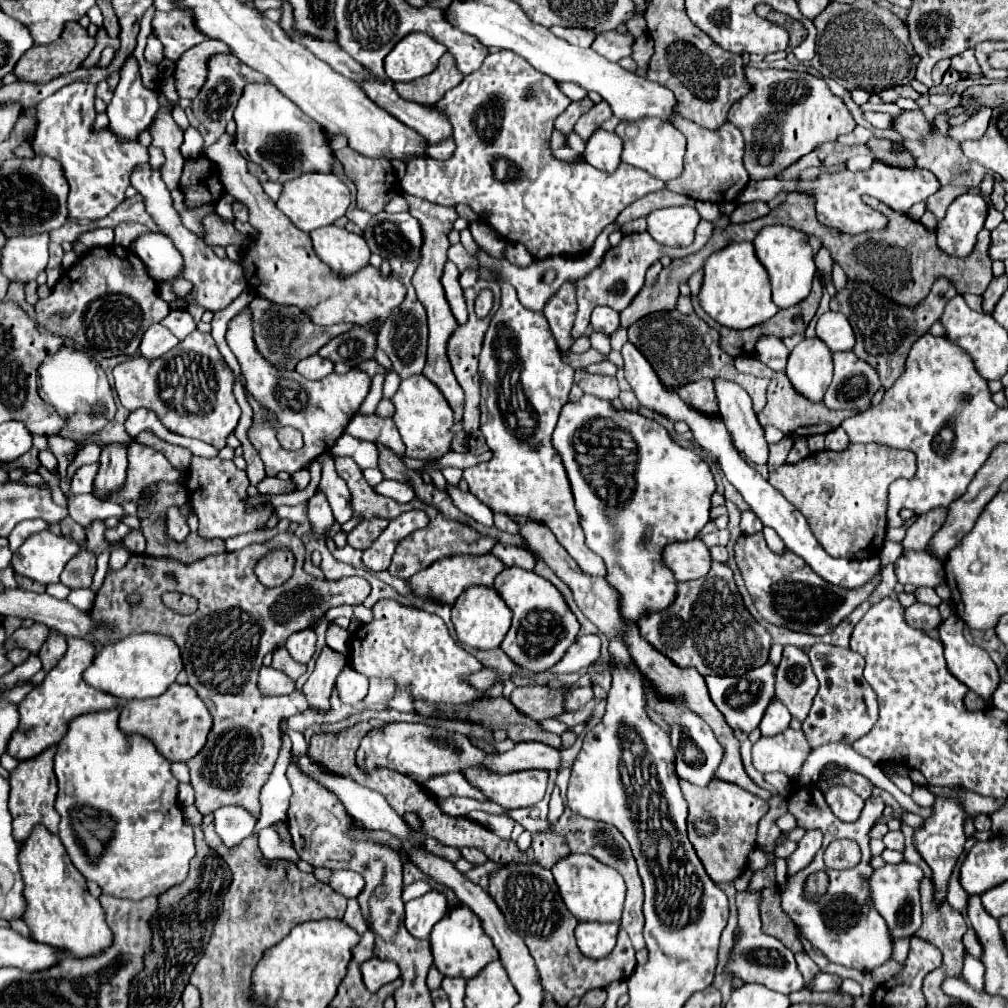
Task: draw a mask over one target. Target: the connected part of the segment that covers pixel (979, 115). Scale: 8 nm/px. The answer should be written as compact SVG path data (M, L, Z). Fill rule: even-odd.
M990 106L976 108L976 112L962 126L950 126L948 134L950 134L950 138L954 138L958 142L978 140L978 138L984 136L984 132L988 128L988 122L990 122L990 116L992 116Z

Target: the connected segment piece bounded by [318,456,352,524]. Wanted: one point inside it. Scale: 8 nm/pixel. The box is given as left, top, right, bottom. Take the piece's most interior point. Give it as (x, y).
(336, 492)

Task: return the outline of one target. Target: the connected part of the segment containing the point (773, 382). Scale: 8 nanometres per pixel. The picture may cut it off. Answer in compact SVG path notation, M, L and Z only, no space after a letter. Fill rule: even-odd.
M752 356L736 358L734 364L736 364L738 372L770 380L768 394L766 394L768 402L766 402L764 410L758 414L758 422L762 426L774 426L774 428L782 430L786 436L812 436L812 434L822 434L822 432L830 432L830 430L838 428L844 418L854 414L854 410L852 412L850 410L830 410L830 408L826 408L824 402L810 402L804 396L798 396L798 392L794 392L788 376L784 372L774 372Z

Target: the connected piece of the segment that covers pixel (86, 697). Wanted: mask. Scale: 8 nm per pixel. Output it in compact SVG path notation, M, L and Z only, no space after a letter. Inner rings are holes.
M68 640L68 650L66 654L58 660L58 664L46 674L44 682L34 686L34 690L18 704L20 712L20 726L12 734L8 742L8 754L22 760L22 758L32 758L38 756L42 750L50 748L52 744L58 744L62 736L66 734L68 724L88 712L102 712L102 710L112 710L112 708L122 708L124 700L100 692L92 688L90 684L84 682L82 674L86 668L92 664L92 660L98 654L98 646L92 644L90 640Z

